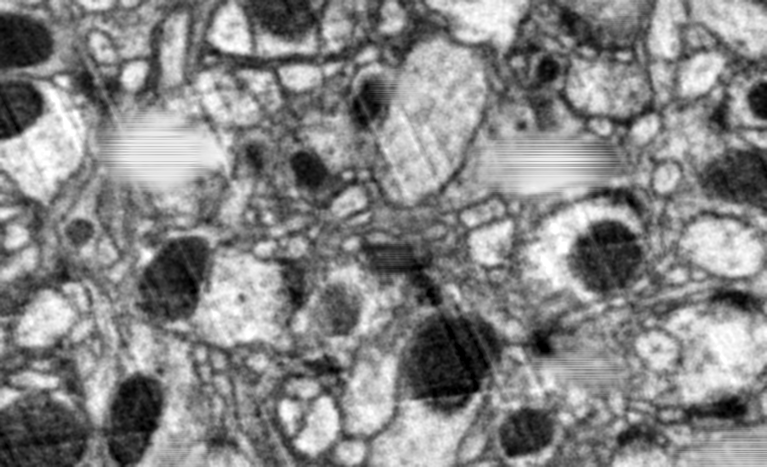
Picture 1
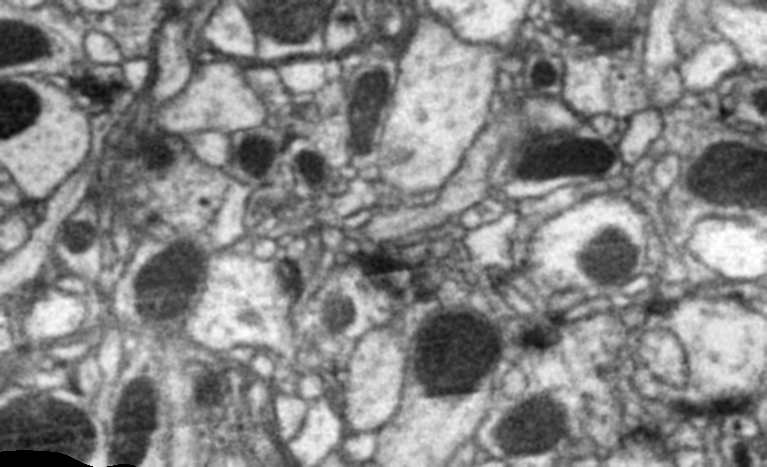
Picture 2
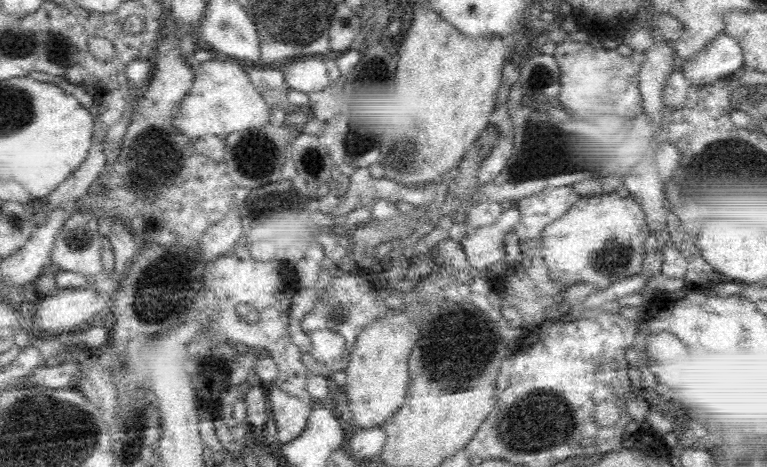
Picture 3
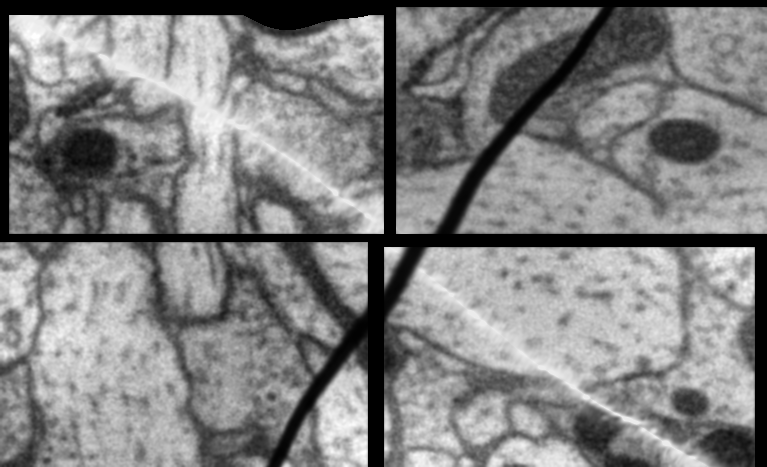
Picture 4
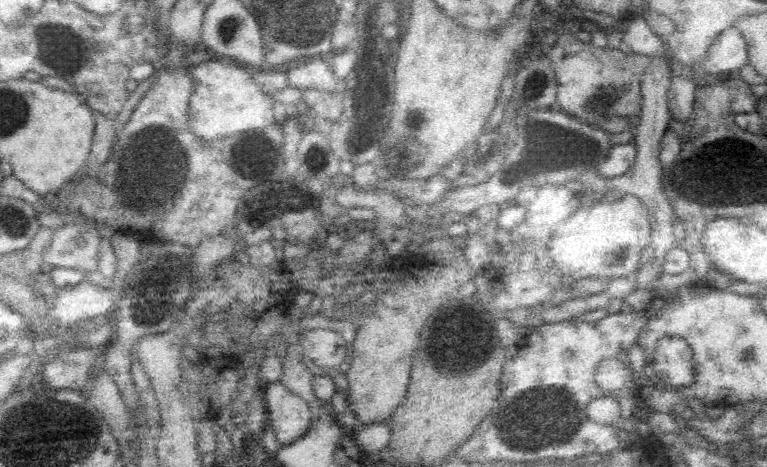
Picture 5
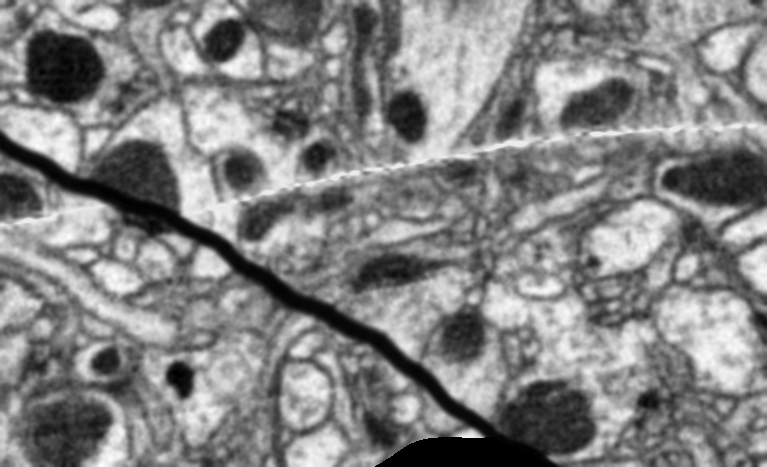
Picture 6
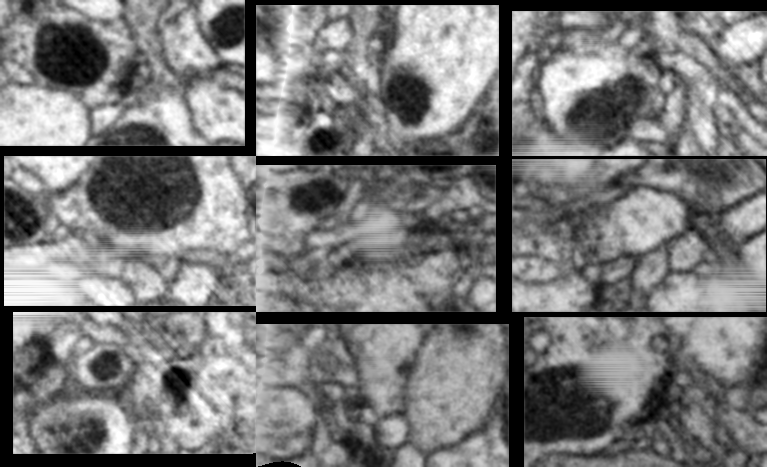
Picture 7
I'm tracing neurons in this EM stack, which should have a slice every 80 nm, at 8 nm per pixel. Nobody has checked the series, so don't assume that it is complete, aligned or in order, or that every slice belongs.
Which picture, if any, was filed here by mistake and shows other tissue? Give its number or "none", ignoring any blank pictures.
4

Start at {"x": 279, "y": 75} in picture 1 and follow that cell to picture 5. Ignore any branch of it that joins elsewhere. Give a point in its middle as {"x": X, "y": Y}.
{"x": 315, "y": 74}

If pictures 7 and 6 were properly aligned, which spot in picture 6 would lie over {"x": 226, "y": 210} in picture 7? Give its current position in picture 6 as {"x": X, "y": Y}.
{"x": 221, "y": 224}

